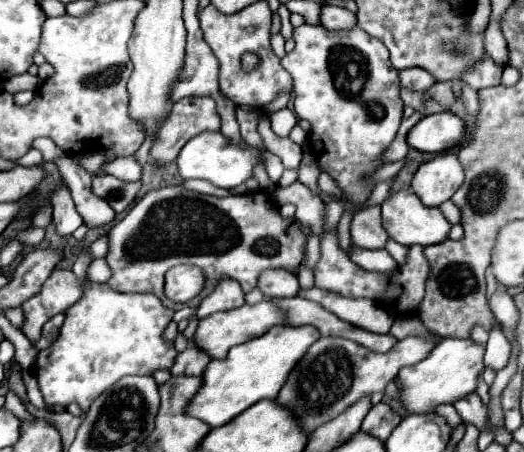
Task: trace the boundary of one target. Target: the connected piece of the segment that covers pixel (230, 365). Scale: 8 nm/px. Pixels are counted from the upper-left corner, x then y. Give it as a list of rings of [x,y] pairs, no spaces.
[[[279,325],[271,331],[255,337],[247,343],[235,345],[225,359],[213,359],[203,371],[203,387],[197,391],[187,407],[187,413],[199,417],[211,427],[221,427],[233,417],[249,409],[261,399],[275,399],[285,385],[289,373],[295,369],[299,359],[307,353],[309,345],[321,337],[313,325],[291,327]]]

